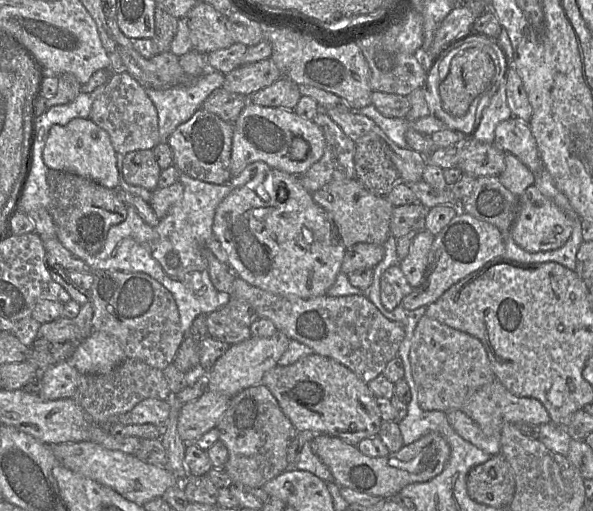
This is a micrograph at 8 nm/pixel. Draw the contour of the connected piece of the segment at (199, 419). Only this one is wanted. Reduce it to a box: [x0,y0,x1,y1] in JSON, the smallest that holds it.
[177,389,231,444]

